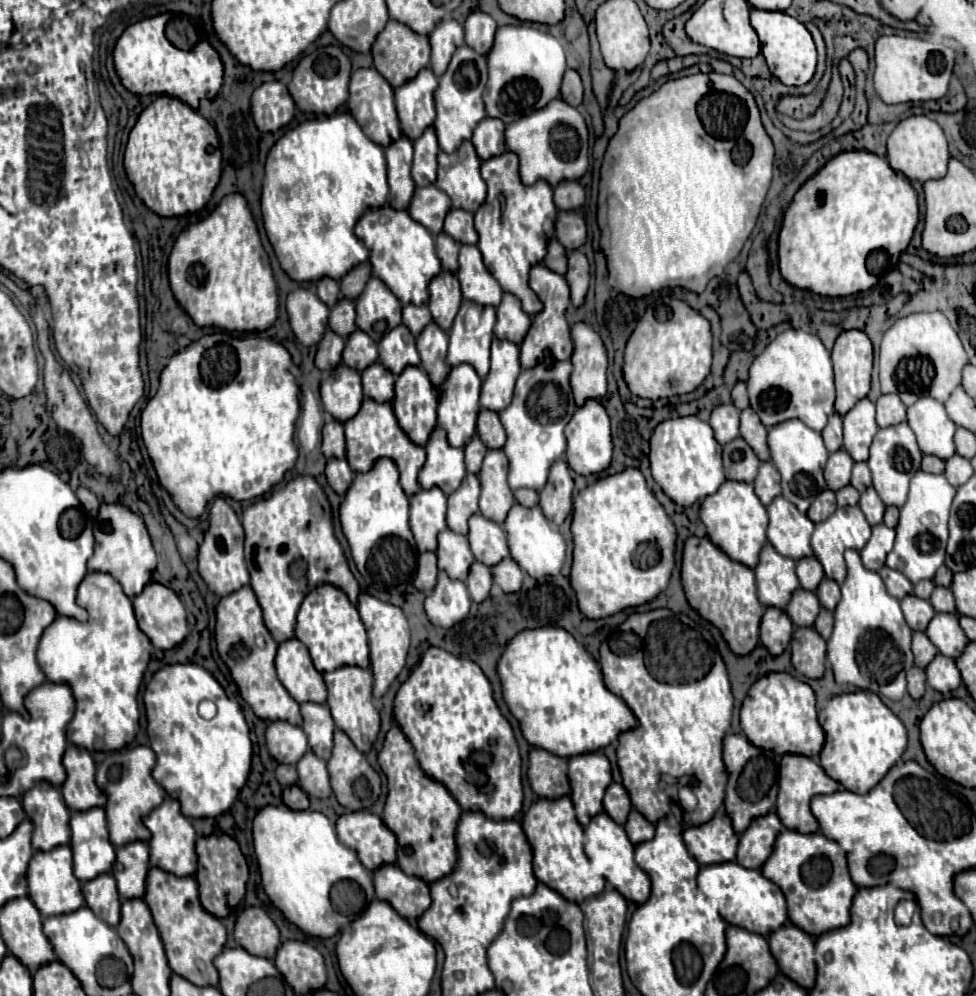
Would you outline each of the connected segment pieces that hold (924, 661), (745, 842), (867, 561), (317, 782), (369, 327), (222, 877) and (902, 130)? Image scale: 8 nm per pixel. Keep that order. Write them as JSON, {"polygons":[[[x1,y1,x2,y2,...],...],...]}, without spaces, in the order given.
{"polygons":[[[913,633,913,655,915,655,915,665,925,669,937,655,937,647,929,641,925,633]],[[775,813,757,817,739,839,739,849,737,849,739,865,747,869,759,869,763,861,771,855,779,829,781,821]],[[883,523,875,525,873,533,871,533,871,539,859,551,859,555,863,559,863,565,871,571,879,571,885,565,885,557,891,551,893,541,895,541,895,529,889,529]],[[307,751,299,763,297,763,297,773,299,773,299,787,319,799,327,799,331,795,331,785,329,785,329,773,327,773,327,763,315,753]],[[371,277,367,281,355,305,357,305,355,323,373,341,379,341,383,333,389,333,401,323,401,303,387,289,387,285,379,281,379,277]],[[213,833,209,837,199,837,197,839,197,857,199,857,199,867,195,873,195,879,199,883,199,899,205,911,211,915,223,919,239,905,239,901,245,895,245,885,247,885,247,861,237,845,237,841,225,833]],[[907,117,903,119,893,133,887,139,887,161,895,171,901,171,905,177,915,181,929,181,929,179,941,179,947,173,947,139,943,129,929,117]]]}

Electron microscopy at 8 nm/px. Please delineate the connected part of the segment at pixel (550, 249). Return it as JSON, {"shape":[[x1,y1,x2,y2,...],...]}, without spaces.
{"shape":[[553,237,549,239,547,243,547,255,543,259,545,267,549,267,551,271,559,273,559,275,565,275,567,271,567,251,563,249,563,245,559,245,559,241]]}

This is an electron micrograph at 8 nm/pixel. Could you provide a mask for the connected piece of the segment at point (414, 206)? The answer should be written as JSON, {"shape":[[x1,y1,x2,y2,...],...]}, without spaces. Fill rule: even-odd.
{"shape":[[435,185,417,187,407,207,411,217,415,217,415,221,419,221,421,225,427,225,427,229,431,229,433,235,443,231,443,217,449,209,451,199]]}

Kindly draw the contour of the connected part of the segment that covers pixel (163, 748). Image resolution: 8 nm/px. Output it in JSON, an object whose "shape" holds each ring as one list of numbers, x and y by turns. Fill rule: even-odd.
{"shape":[[177,663,161,667,149,681,143,695,143,703,147,736,151,741,151,749,155,749,157,753,157,765,153,769,155,781,159,781,159,785,167,791,169,797,175,797,181,803,181,813,185,817,217,817,225,813,235,803,239,789,245,785,251,769,251,739,244,715,244,708,248,705,244,701,240,705,229,697,215,677,195,663],[205,699,217,705,217,715,211,721,203,719,197,713,197,705]]}

